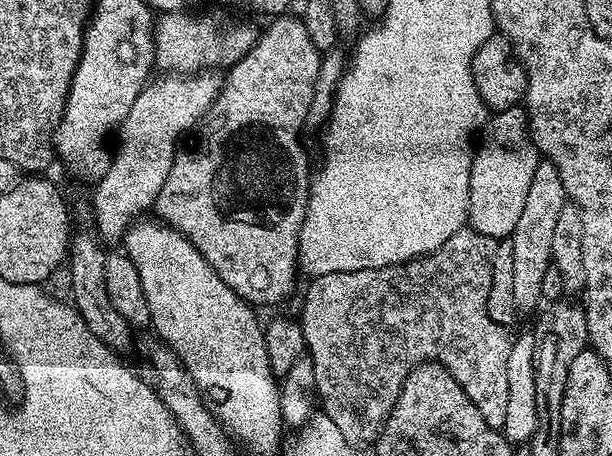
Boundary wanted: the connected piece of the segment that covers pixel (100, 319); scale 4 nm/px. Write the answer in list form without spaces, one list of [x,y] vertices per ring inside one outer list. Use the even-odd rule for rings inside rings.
[[[91,228],[80,229],[71,234],[70,252],[66,258],[66,270],[72,276],[72,301],[79,320],[107,349],[124,355],[132,345],[133,326],[129,325],[118,311],[114,311],[114,303],[110,303],[110,294],[106,292],[106,259],[108,253]]]

